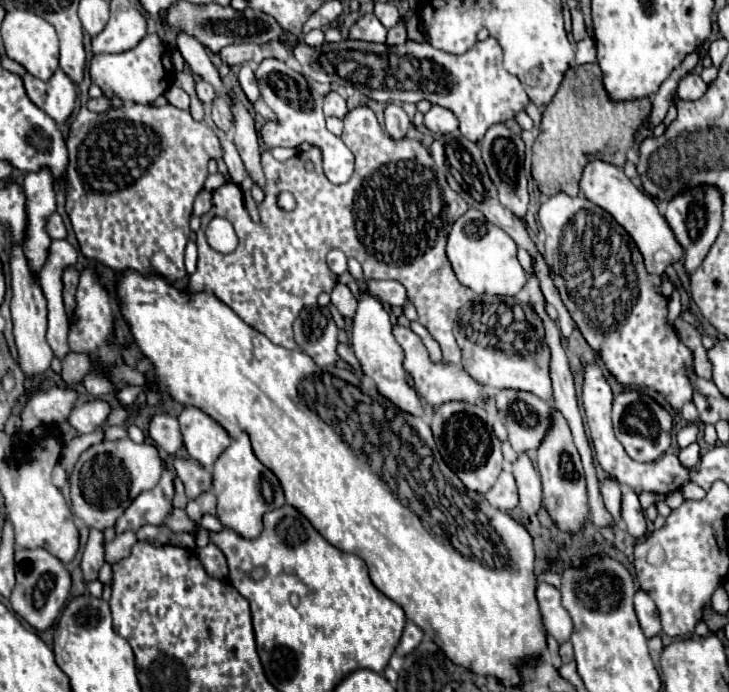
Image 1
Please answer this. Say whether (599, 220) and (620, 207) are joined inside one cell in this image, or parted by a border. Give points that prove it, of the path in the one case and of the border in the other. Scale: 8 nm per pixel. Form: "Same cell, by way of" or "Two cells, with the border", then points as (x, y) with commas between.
Two cells, with the border (580, 194), (583, 194), (591, 203), (609, 212), (609, 215), (631, 235), (631, 239), (633, 239), (643, 256), (647, 273), (660, 277)

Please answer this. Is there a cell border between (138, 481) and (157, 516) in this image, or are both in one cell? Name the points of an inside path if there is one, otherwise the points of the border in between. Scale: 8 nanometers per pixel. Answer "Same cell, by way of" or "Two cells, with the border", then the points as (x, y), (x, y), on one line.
Two cells, with the border (121, 521), (123, 513), (143, 491), (149, 491), (149, 489), (157, 486), (166, 466)

